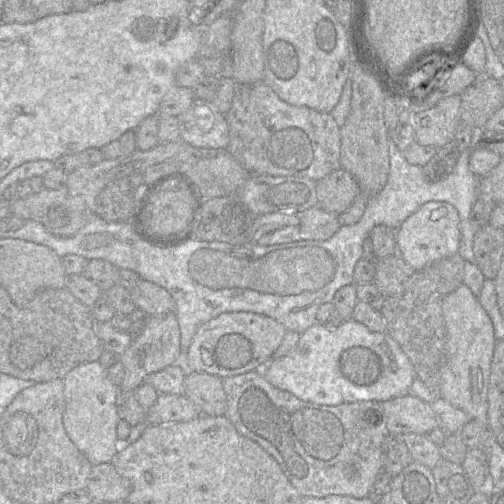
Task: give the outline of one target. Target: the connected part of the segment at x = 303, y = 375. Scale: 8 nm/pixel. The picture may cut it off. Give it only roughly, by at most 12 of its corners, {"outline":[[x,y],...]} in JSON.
{"outline":[[354,319],[313,324],[261,370],[330,406],[409,394],[410,359]]}

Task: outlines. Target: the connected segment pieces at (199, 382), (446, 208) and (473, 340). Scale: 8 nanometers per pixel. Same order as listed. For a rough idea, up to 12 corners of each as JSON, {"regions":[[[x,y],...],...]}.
{"regions":[[[186,370],[184,396],[201,414],[225,416],[220,377]],[[429,201],[395,230],[416,270],[457,254],[460,217]],[[465,284],[444,297],[440,398],[487,421],[497,341]]]}

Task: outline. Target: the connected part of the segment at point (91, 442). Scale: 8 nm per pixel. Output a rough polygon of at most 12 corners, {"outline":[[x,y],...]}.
{"outline":[[99,361],[63,382],[63,425],[93,466],[120,447],[119,388]]}

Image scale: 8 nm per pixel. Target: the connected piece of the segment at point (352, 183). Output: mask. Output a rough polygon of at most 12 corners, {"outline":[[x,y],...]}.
{"outline":[[342,168],[317,181],[318,206],[344,212],[360,193]]}

